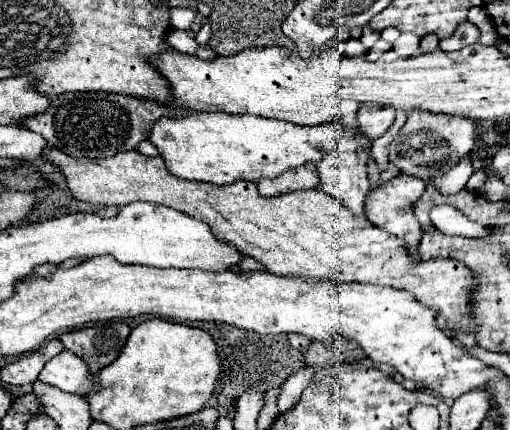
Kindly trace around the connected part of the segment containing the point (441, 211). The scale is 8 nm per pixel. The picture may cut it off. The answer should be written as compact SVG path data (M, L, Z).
M452 205L434 207L430 211L430 221L444 235L462 235L462 237L472 237L472 239L484 239L490 235L490 231L494 231L494 227L470 221L460 209L456 209Z

